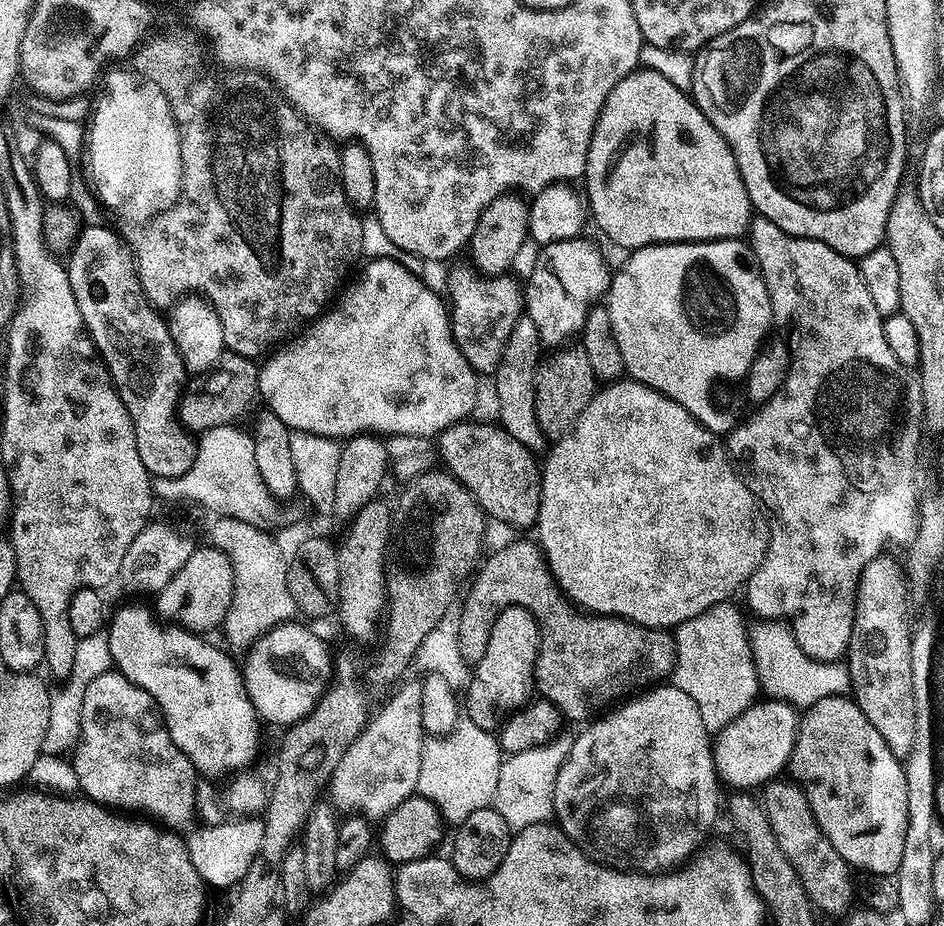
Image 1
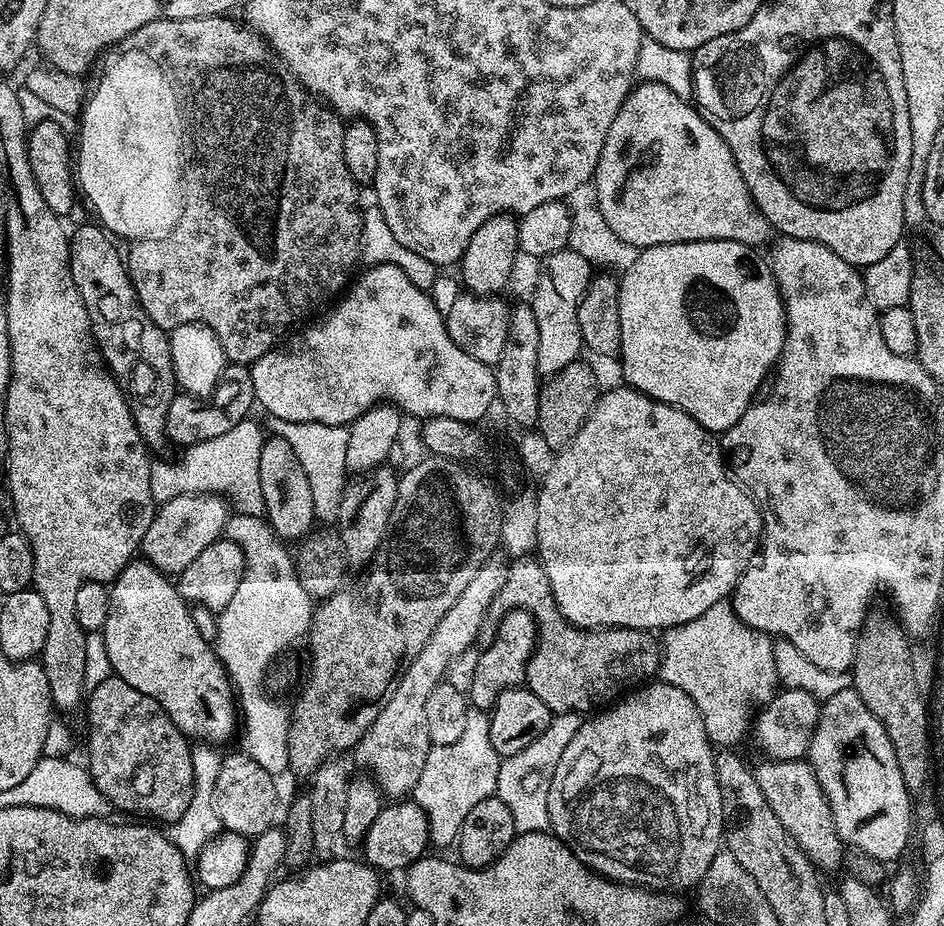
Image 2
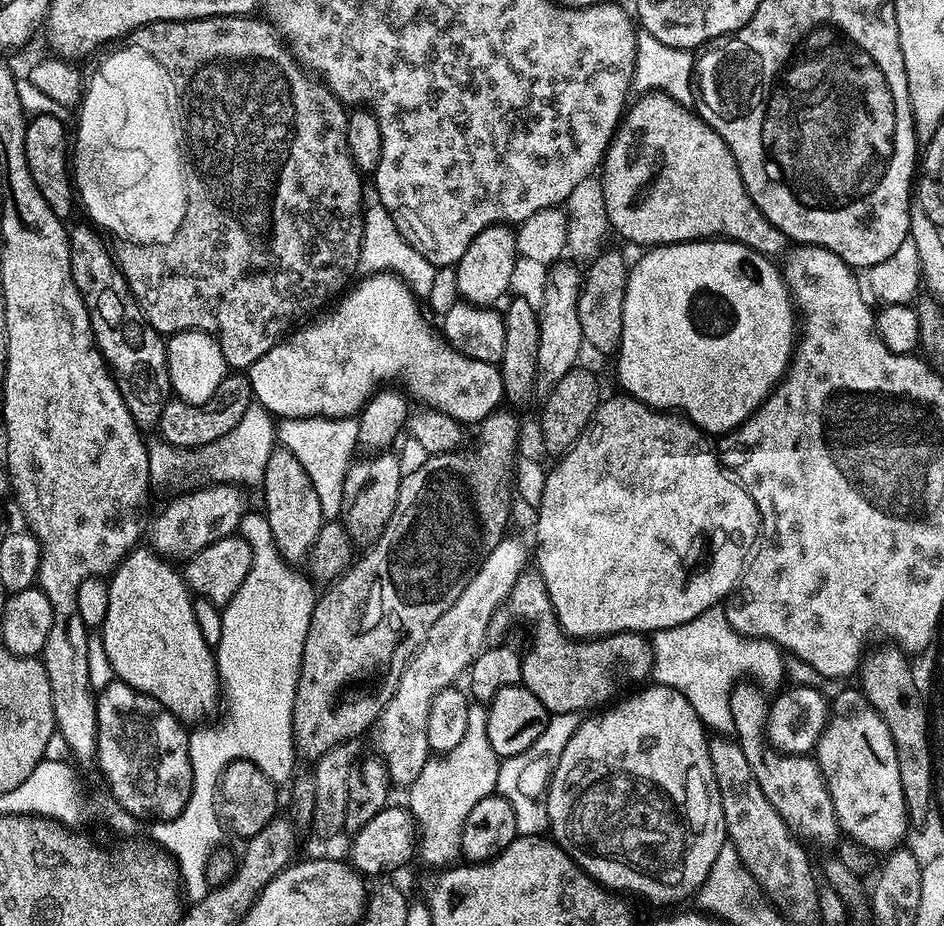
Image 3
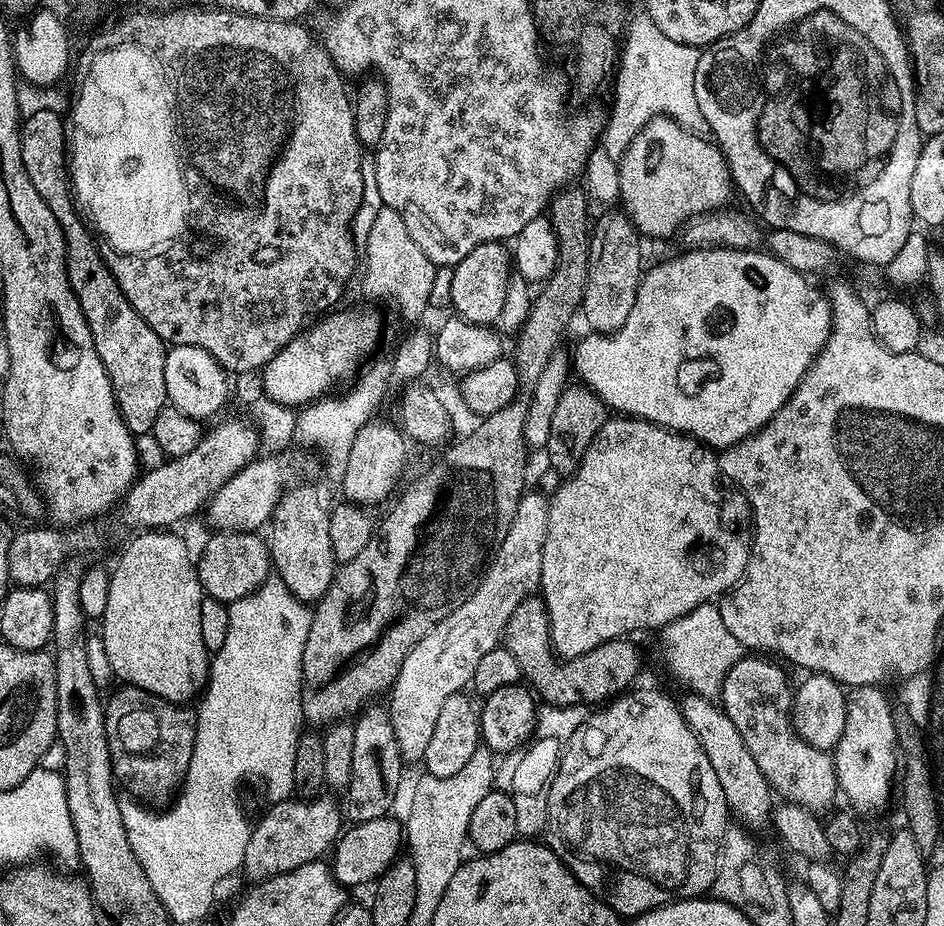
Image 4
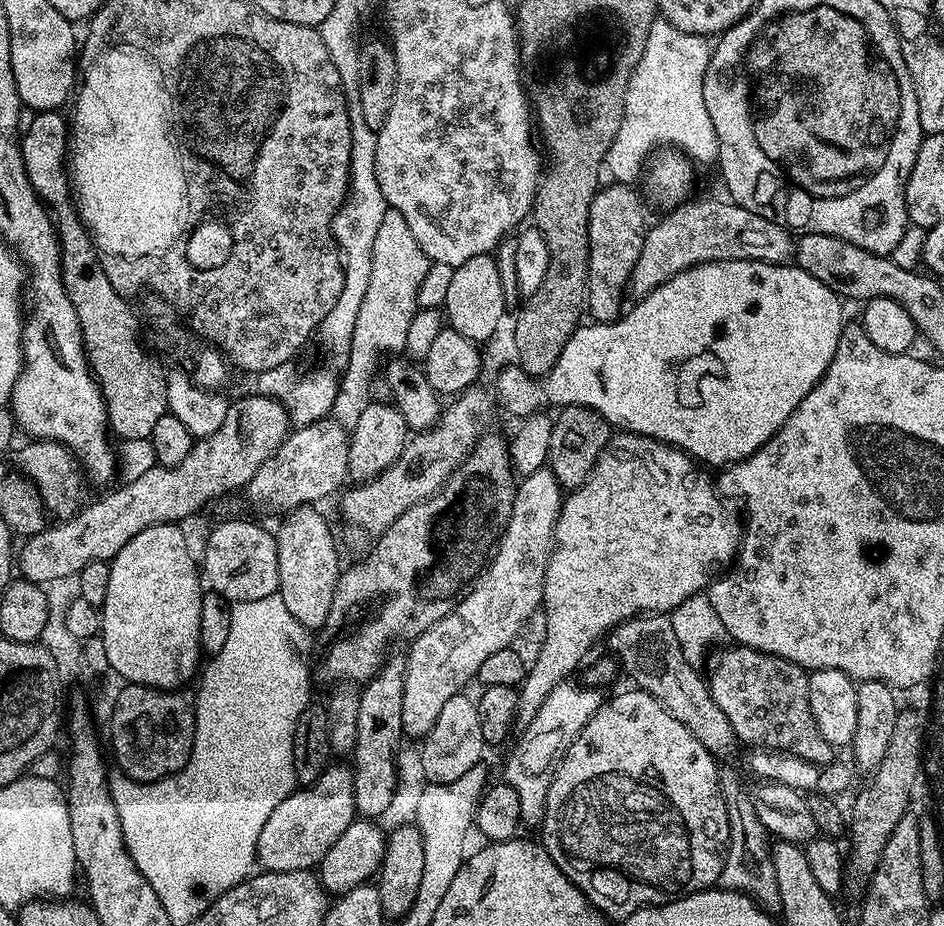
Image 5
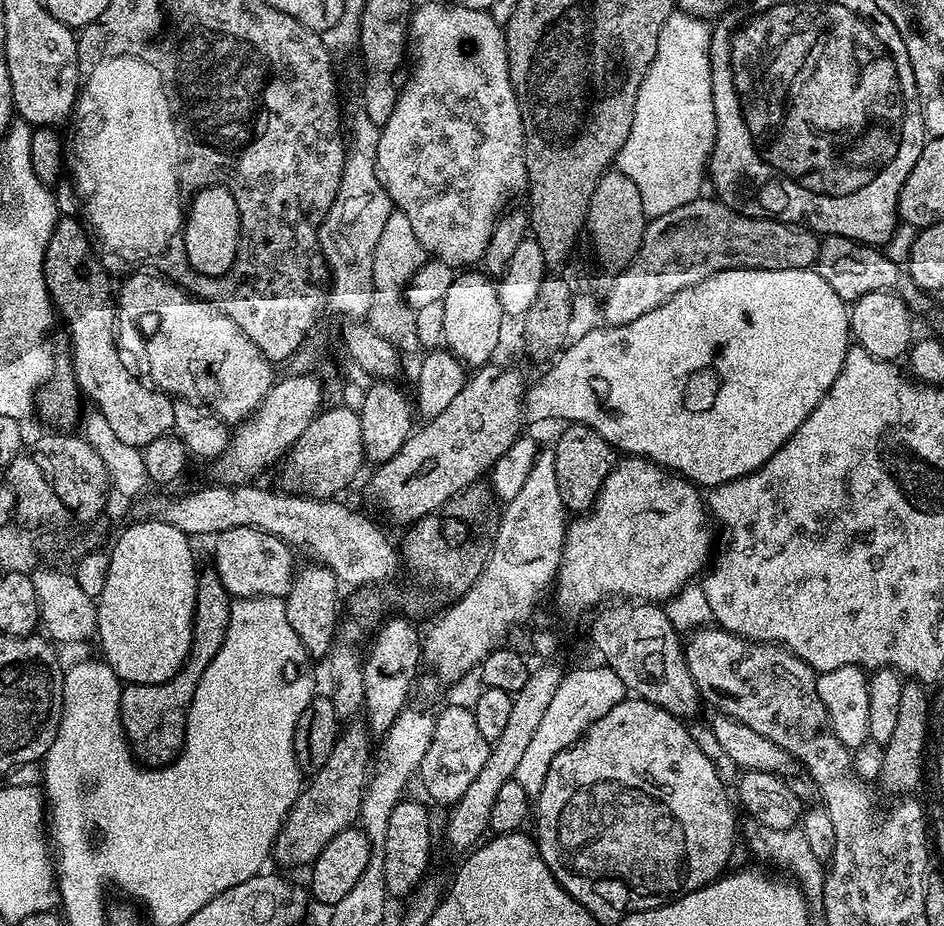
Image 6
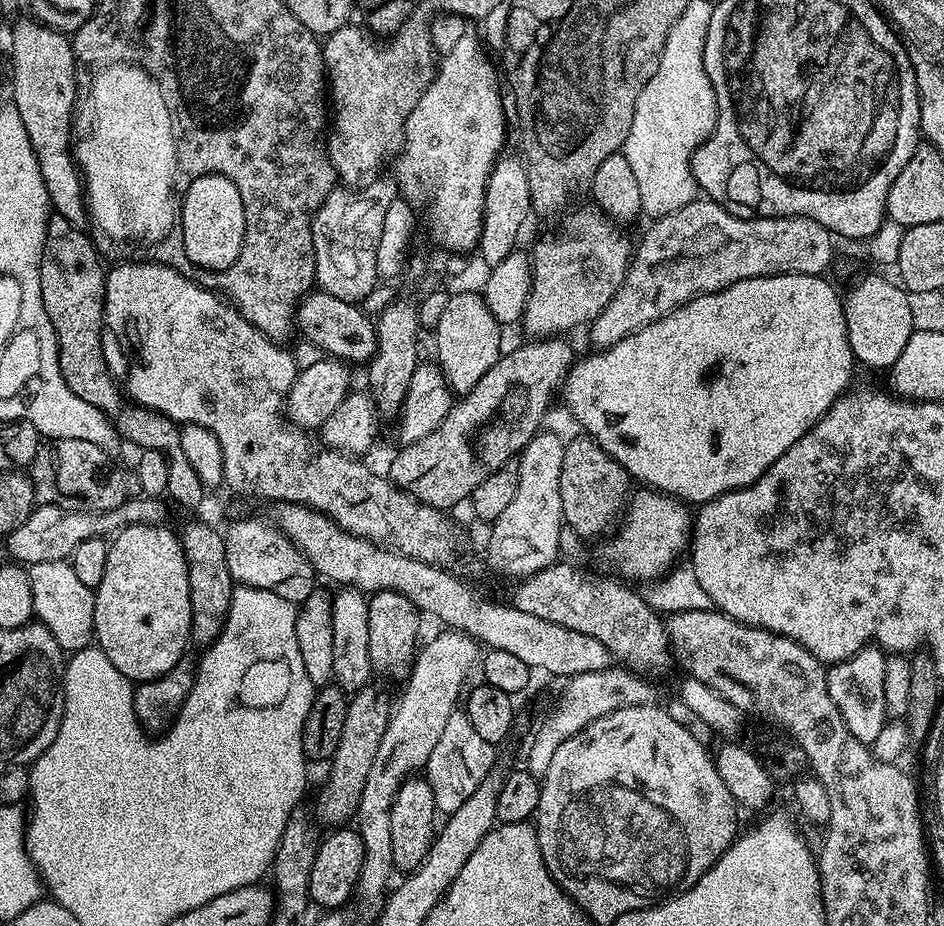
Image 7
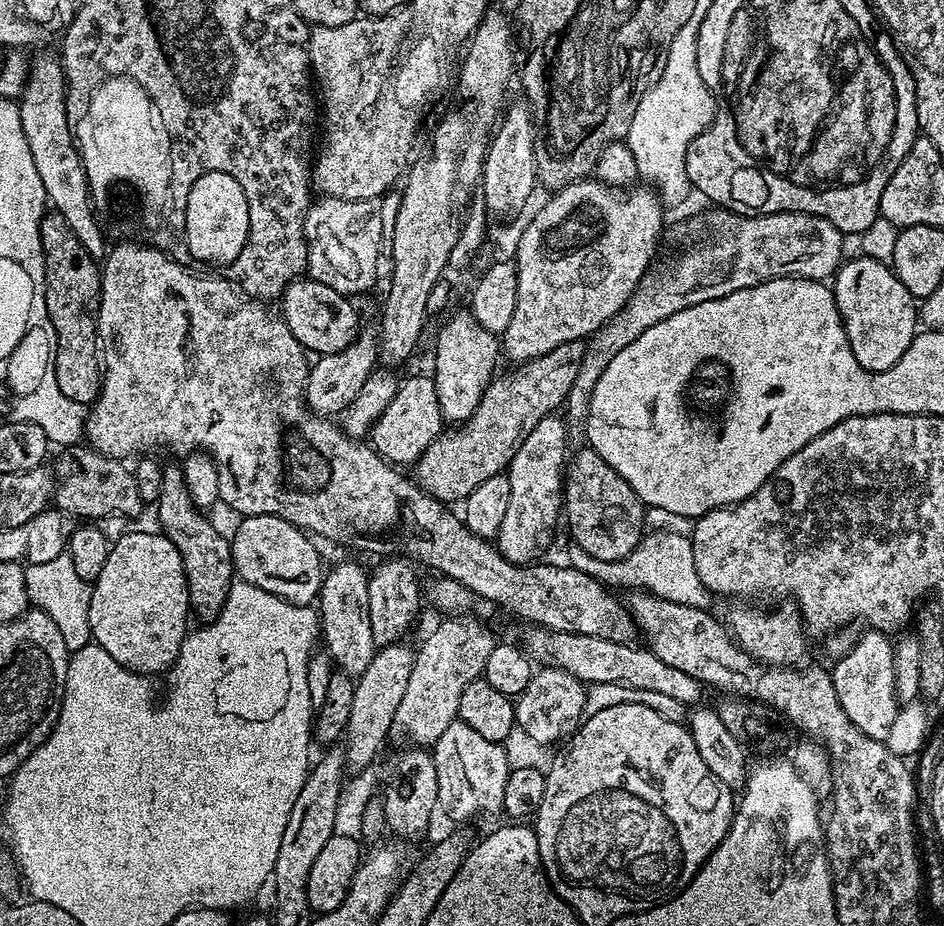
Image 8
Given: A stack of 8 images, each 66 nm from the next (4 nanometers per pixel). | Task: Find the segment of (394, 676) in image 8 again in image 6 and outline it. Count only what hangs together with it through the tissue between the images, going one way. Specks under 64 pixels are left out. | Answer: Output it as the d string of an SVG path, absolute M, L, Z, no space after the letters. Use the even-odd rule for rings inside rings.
M360 722L349 723L341 731L330 758L326 758L326 766L309 779L312 780L309 784L307 781L303 785L272 845L272 856L278 863L311 865L334 834L342 834L342 830L359 821L364 787L368 785L370 765L374 760L374 740L363 723L356 723Z

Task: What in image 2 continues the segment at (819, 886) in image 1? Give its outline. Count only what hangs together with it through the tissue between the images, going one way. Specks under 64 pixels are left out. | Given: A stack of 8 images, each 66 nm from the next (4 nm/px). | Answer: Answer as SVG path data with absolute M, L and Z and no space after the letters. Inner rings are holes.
M762 760L754 768L755 780L775 816L795 846L821 871L840 868L846 853L834 826L833 812L826 802L824 791L804 760Z

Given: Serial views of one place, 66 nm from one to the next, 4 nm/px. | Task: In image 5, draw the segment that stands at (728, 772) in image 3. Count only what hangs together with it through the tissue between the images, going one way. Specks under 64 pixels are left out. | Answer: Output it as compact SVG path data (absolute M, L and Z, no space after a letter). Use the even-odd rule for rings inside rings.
M641 614L622 622L611 629L606 637L606 645L617 665L630 676L641 691L648 692L663 705L670 715L686 726L698 742L722 760L732 755L738 739L724 711L716 704L707 679L700 676L699 669L686 660L669 617L664 614Z

